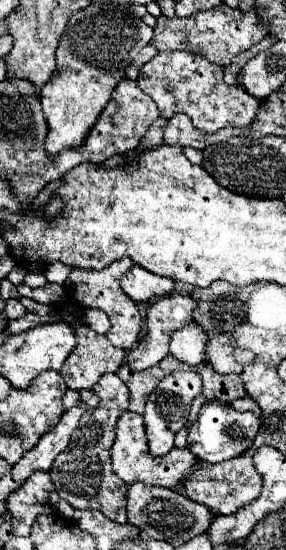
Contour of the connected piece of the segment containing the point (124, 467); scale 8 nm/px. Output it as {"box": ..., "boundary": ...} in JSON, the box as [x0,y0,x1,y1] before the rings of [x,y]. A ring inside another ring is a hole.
{"box":[112,411,194,487],"boundary":[[[126,411],[118,423],[116,423],[116,439],[112,445],[112,467],[114,473],[124,481],[124,483],[134,483],[134,481],[142,481],[148,485],[158,485],[158,487],[176,487],[180,485],[182,477],[186,477],[186,473],[190,473],[190,469],[194,467],[194,455],[188,449],[180,449],[174,451],[172,455],[166,455],[164,459],[154,459],[148,453],[148,443],[146,443],[146,427],[144,427],[144,417],[132,411]]]}

